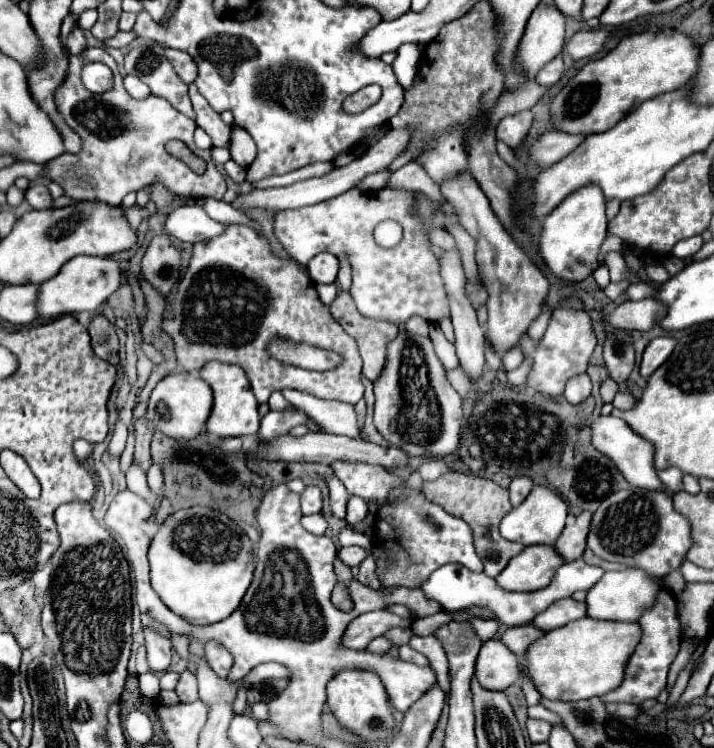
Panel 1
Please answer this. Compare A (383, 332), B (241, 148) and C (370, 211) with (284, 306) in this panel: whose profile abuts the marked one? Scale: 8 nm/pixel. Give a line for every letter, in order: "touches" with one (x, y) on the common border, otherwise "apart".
A: touches (350, 337)
B: apart
C: touches (297, 262)

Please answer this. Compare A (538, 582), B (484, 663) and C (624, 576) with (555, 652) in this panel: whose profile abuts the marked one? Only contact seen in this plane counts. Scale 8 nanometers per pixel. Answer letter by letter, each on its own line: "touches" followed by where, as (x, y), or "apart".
A: apart
B: touches (519, 667)
C: touches (611, 620)

